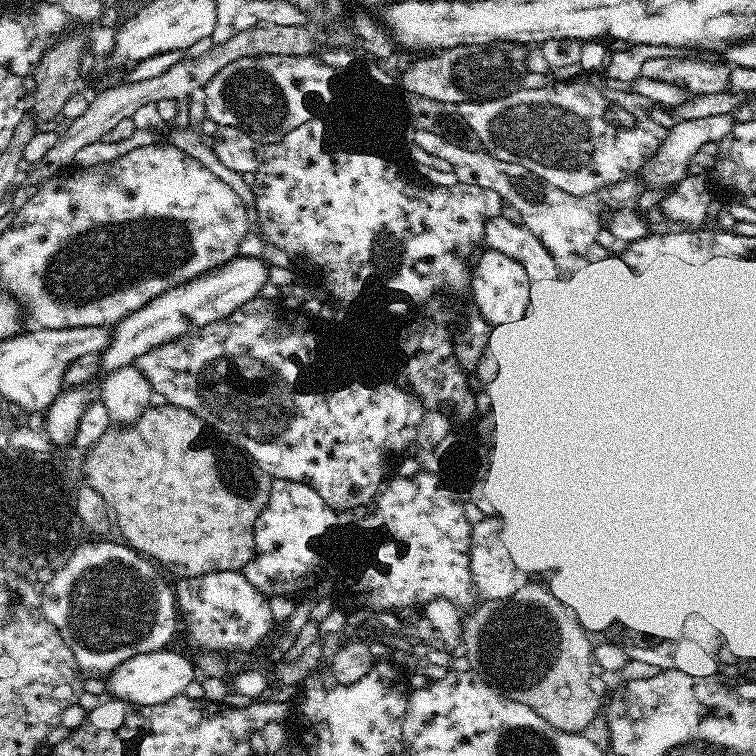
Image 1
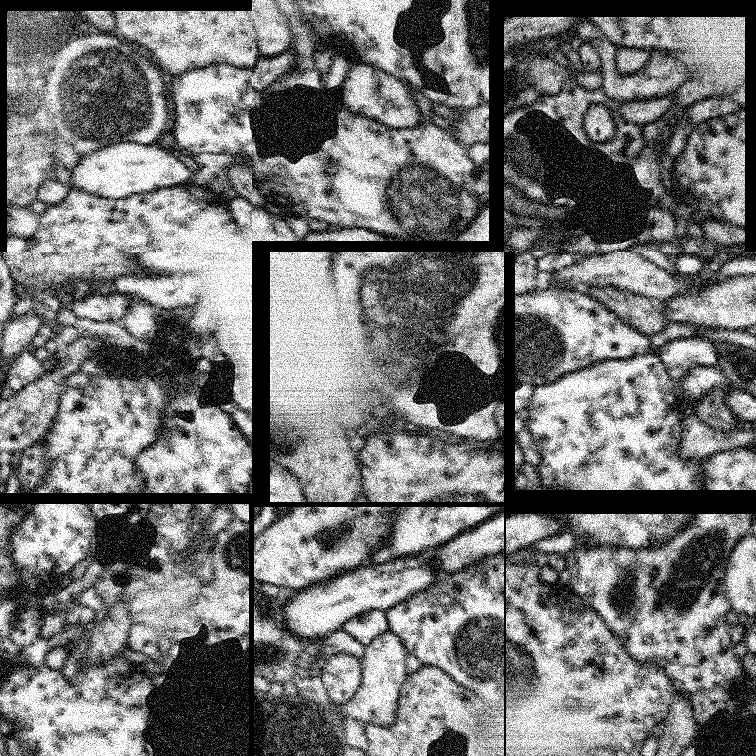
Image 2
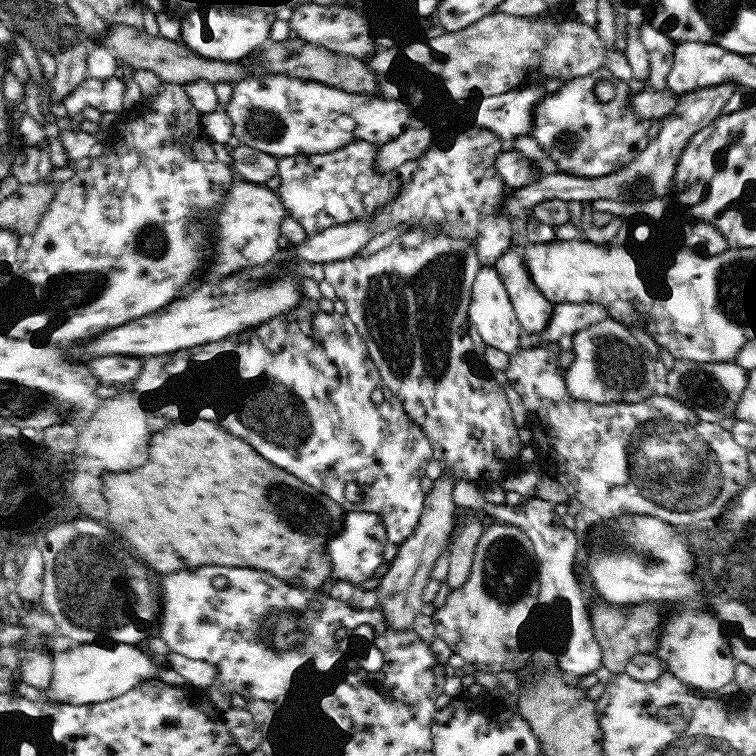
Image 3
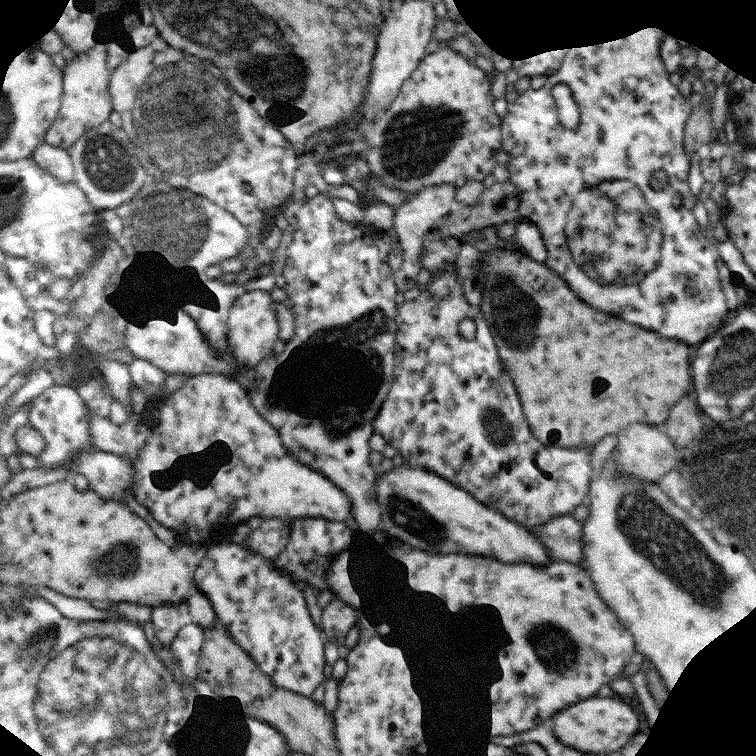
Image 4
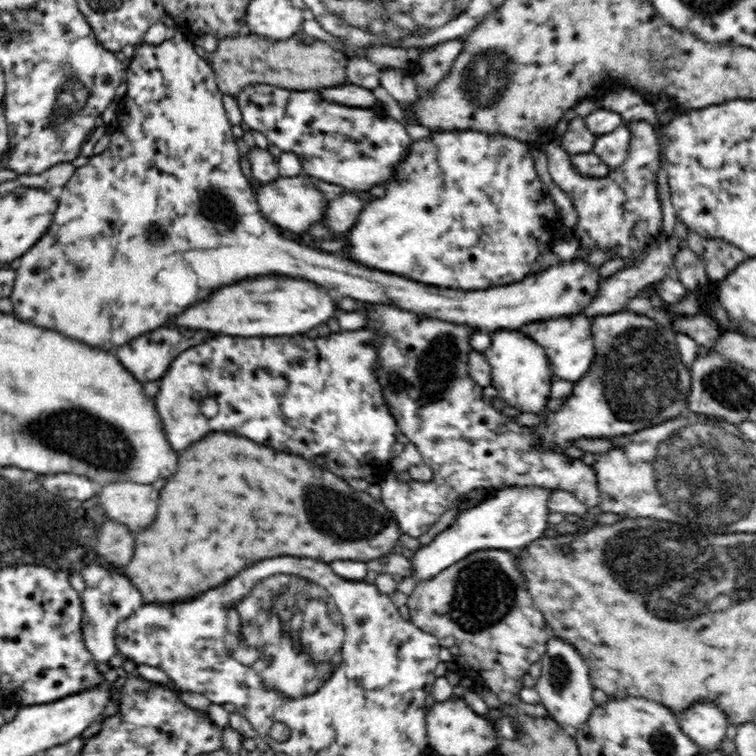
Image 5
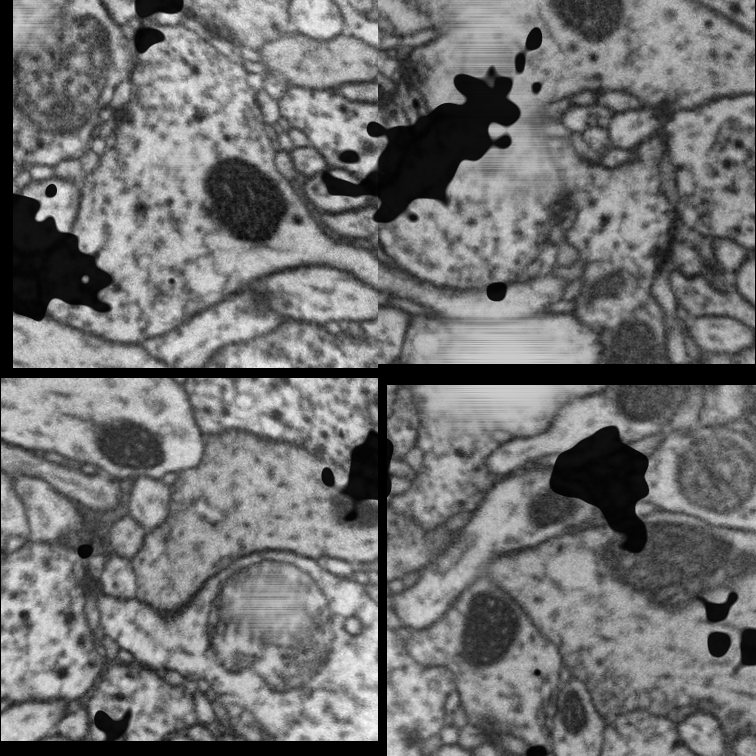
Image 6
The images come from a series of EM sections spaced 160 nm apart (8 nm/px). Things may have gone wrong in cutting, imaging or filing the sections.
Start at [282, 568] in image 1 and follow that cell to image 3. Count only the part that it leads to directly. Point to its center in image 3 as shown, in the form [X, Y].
[357, 550]

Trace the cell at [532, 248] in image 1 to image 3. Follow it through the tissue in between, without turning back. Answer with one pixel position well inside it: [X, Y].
[532, 310]

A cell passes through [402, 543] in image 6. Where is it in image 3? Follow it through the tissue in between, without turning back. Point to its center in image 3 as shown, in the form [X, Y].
[222, 507]

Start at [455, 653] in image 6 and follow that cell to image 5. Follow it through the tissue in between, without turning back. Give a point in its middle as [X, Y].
[477, 609]

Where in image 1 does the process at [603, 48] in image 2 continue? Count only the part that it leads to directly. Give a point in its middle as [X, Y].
[670, 95]

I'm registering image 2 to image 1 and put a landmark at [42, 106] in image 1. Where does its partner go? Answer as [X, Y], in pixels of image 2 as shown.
[22, 332]

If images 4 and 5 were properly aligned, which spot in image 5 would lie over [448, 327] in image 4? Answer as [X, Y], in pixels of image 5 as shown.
[353, 455]

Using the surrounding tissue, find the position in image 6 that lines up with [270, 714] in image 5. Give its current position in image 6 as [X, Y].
[243, 699]

